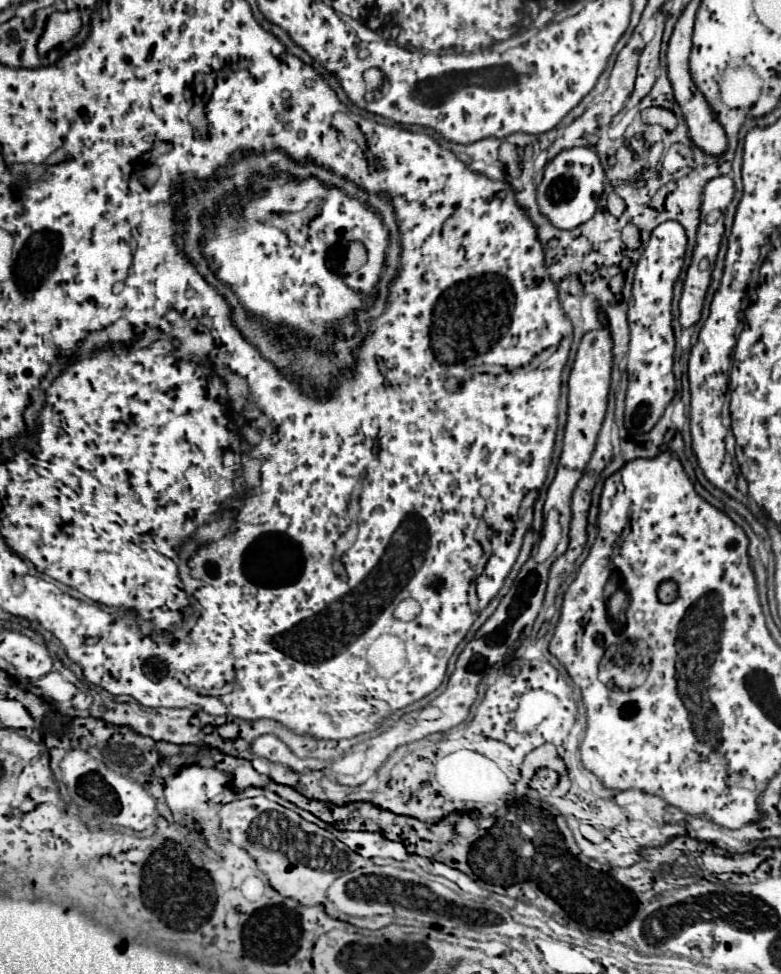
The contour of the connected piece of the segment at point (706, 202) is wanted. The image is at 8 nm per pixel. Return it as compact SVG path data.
M719 175L703 187L703 197L701 197L701 217L705 217L709 211L719 209L725 211L727 205L733 199L733 179L729 175Z

